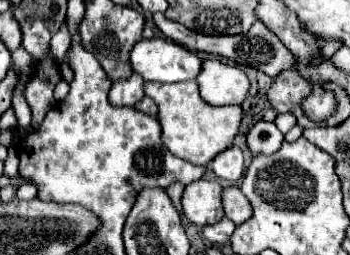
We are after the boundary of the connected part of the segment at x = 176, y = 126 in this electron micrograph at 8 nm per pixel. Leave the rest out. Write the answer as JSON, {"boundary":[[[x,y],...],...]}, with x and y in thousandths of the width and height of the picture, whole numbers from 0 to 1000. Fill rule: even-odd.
{"boundary":[[[557,314],[460,329],[417,322],[414,373],[431,376],[454,416],[454,478],[466,502],[466,565],[477,580],[563,651],[591,651],[620,604],[660,580],[666,541],[683,525],[694,424],[689,416],[603,416],[569,376]]]}

